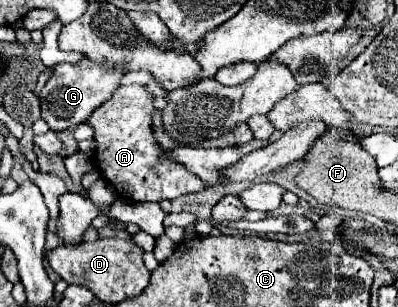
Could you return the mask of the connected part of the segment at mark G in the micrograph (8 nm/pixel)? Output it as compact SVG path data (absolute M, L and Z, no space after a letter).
M83 57L79 63L61 63L53 67L53 75L45 83L39 99L41 99L41 119L49 125L51 131L65 131L71 125L79 125L87 121L89 113L101 105L101 101L107 101L109 95L117 89L117 83L123 75L121 67L105 69L103 65L93 65L87 57Z

